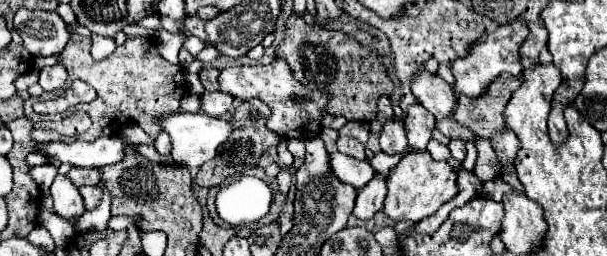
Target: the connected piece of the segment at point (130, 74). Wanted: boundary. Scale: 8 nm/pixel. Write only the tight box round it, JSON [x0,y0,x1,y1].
[59,34,187,142]

